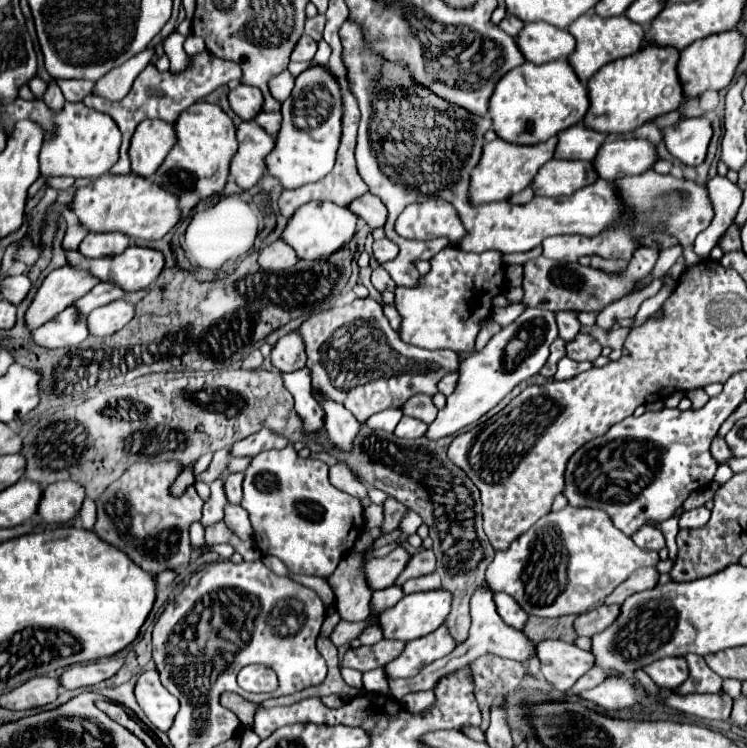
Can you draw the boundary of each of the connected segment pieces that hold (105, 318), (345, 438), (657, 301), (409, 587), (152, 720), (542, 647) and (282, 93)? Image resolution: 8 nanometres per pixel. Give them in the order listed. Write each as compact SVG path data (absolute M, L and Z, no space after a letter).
M113 301L109 305L103 305L87 315L89 331L95 337L113 335L119 329L123 329L131 319L135 317L135 305L129 301Z
M311 389L311 395L325 413L323 423L329 433L329 439L341 445L341 449L349 449L349 445L353 443L353 437L357 435L357 427L361 427L361 423L343 405L337 405L333 399L321 395L319 391Z
M677 284L673 286L663 285L655 296L645 300L635 315L634 324L631 328L642 325L653 313L658 311L669 295L671 295L676 285Z
M431 573L425 577L417 577L413 581L407 581L403 585L403 593L409 595L409 593L419 593L419 591L433 591L439 587L441 587L441 579L437 577L437 573Z
M155 669L139 675L135 683L135 699L143 709L153 731L167 731L179 711L179 701L161 685Z
M539 641L537 657L541 659L543 679L555 687L567 691L589 667L593 667L593 655L565 641Z
M283 71L279 73L277 77L273 77L269 81L269 89L271 89L271 95L279 101L285 101L289 97L289 93L293 91L293 81L295 77L289 73L289 71Z

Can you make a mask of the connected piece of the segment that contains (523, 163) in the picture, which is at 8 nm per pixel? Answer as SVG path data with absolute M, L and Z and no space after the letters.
M551 137L545 141L545 145L515 145L507 143L503 139L495 139L483 147L483 157L473 169L471 177L471 201L477 203L489 203L489 201L503 201L511 195L523 191L527 185L531 185L533 177L537 175L539 167L543 167L549 159L553 159L557 147L557 137Z

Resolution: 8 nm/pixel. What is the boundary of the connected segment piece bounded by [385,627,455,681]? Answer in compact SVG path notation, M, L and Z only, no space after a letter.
M439 627L437 631L419 637L417 641L409 641L401 651L401 655L385 665L385 675L389 681L401 677L413 677L425 665L437 661L439 657L449 655L453 649L455 645L453 641L449 641L449 633L445 633L445 627Z

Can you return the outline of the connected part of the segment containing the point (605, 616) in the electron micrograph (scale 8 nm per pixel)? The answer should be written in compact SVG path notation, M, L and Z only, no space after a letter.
M601 605L589 613L579 615L573 621L573 631L575 631L575 635L591 637L593 633L605 629L605 625L609 625L609 621L613 621L613 617L617 617L617 605Z

